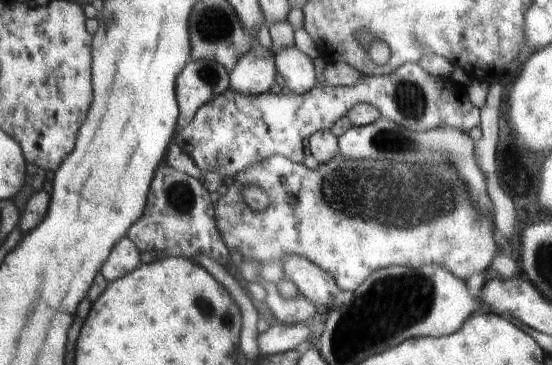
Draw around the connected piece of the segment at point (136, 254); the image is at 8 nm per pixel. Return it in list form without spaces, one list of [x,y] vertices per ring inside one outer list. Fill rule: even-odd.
[[[127,236],[120,240],[120,246],[116,246],[101,268],[101,272],[108,282],[126,276],[128,272],[140,267],[140,250],[136,248],[135,241]]]

